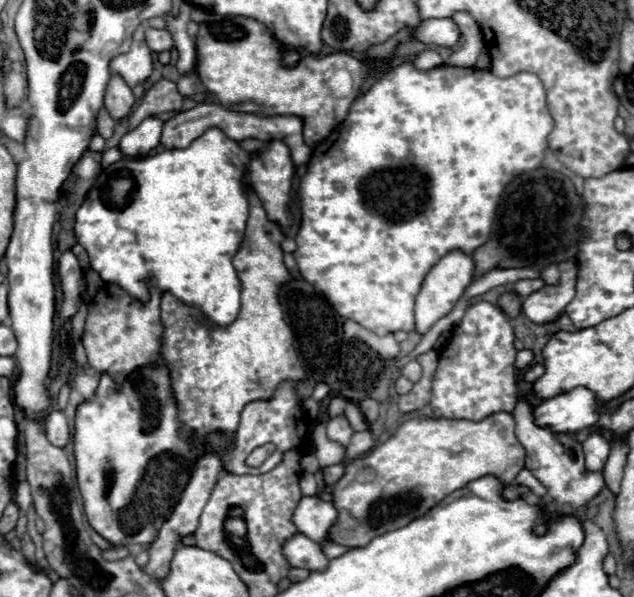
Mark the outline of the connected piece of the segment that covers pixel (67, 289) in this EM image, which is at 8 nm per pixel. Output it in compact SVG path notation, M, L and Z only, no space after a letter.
M65 250L57 262L61 288L63 288L63 304L61 304L61 318L71 318L77 312L79 296L85 292L85 280L79 266L77 256L71 250Z

